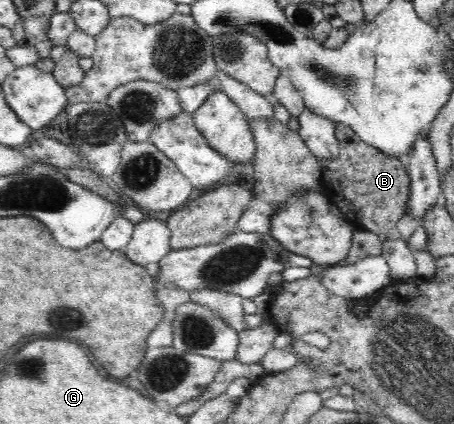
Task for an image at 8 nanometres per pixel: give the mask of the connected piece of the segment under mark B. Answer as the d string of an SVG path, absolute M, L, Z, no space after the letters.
M335 123L335 133L339 142L338 158L320 162L325 192L354 228L377 234L383 243L400 239L396 224L405 214L411 185L404 164L399 158L366 144L344 123Z

